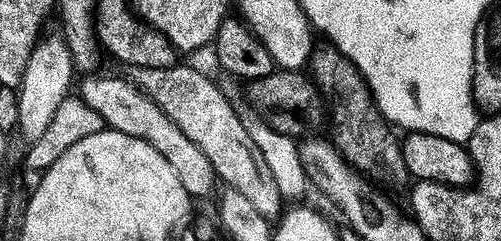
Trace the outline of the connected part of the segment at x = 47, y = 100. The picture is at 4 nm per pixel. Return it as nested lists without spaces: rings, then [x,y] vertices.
[[[61,37],[45,38],[32,51],[26,65],[22,85],[19,88],[18,134],[22,136],[25,147],[31,148],[41,140],[58,108],[71,95],[72,82],[76,69],[66,41]]]

